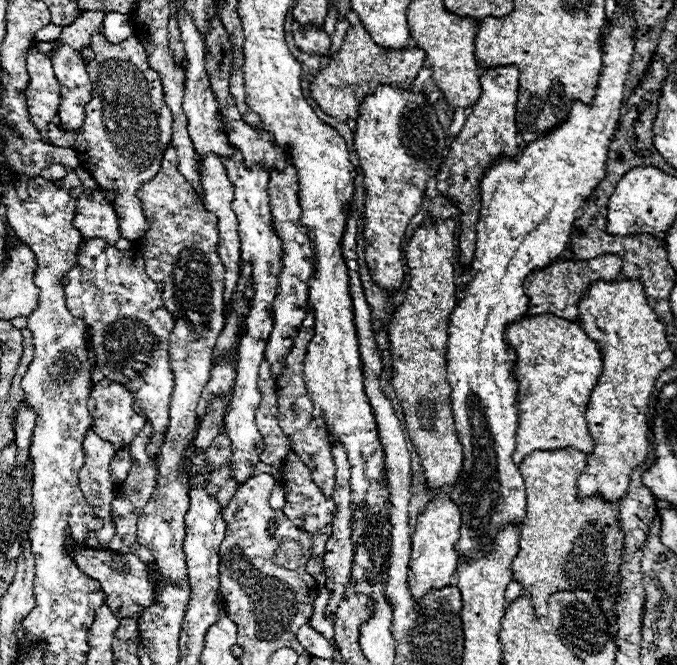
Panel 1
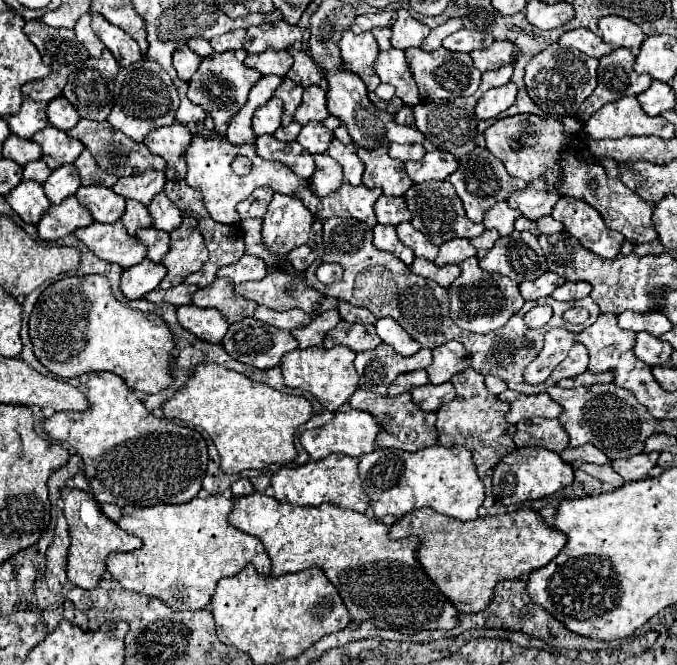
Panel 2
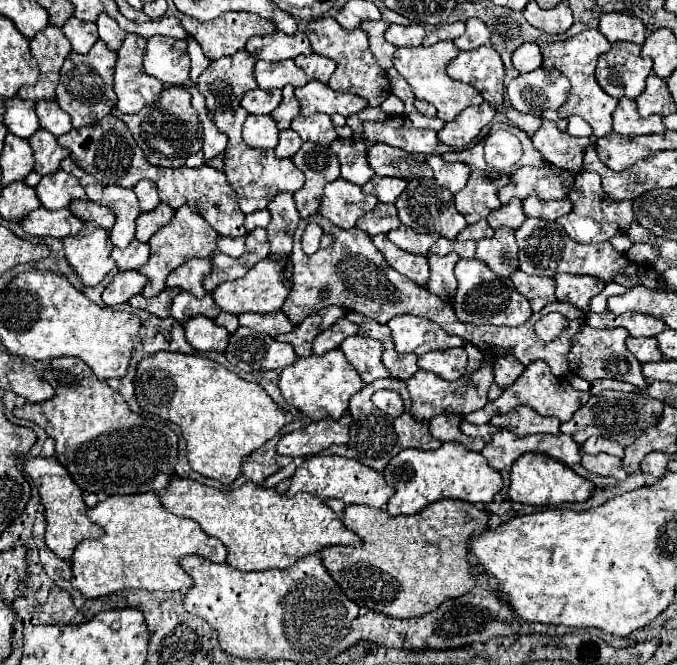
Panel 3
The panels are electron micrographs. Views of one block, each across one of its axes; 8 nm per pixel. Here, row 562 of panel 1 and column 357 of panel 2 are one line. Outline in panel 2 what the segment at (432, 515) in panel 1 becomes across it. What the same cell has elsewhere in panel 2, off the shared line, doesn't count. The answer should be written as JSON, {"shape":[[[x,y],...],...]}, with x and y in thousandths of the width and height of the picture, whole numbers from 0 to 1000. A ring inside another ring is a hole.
{"shape":[[[520,614],[520,617],[511,617],[511,620],[496,620],[496,626],[484,638],[479,638],[476,644],[449,647],[443,653],[443,668],[458,683],[461,692],[482,689],[490,680],[502,680],[502,683],[529,689],[529,686],[538,686],[538,683],[552,677],[555,653],[558,653],[558,635],[544,620]]]}

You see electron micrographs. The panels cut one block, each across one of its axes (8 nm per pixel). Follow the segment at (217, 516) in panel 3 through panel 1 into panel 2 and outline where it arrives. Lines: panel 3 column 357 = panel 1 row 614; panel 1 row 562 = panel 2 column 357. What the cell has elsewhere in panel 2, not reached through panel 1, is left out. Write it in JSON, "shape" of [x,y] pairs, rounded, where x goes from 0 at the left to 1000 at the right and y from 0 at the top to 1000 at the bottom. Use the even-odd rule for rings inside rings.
{"shape":[[[375,740],[369,746],[346,749],[346,761],[340,770],[340,788],[369,806],[378,806],[387,818],[393,833],[402,842],[402,866],[431,863],[440,857],[452,857],[458,851],[470,851],[487,869],[487,875],[499,884],[520,932],[547,932],[558,944],[585,947],[591,953],[614,953],[620,947],[665,947],[677,935],[677,917],[647,890],[641,875],[620,857],[614,842],[614,821],[617,809],[594,809],[576,812],[573,791],[561,788],[541,773],[529,773],[526,767],[508,767],[493,758],[476,761],[437,761],[419,758],[408,749],[399,749],[387,740]]]}

